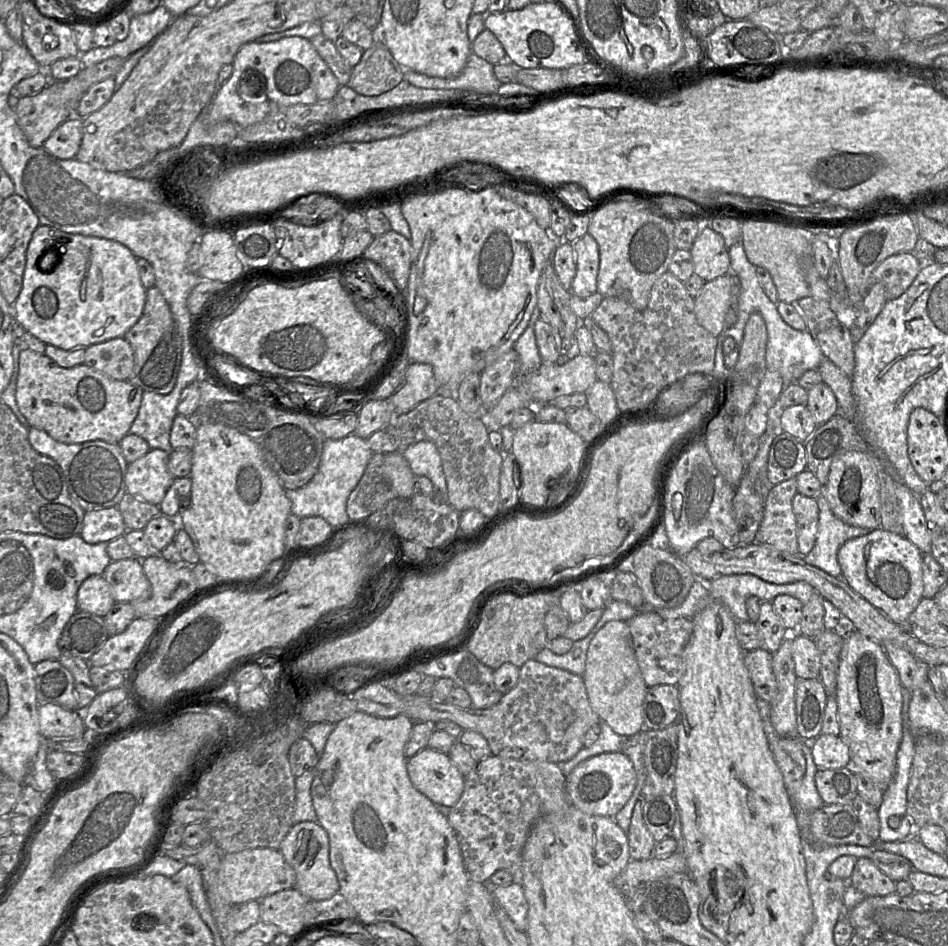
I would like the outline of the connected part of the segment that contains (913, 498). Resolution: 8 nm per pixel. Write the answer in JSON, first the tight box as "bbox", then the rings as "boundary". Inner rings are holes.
{"bbox":[895,482,932,554],"boundary":[[[895,482],[895,493],[902,516],[904,536],[922,554],[930,554],[932,536],[927,527],[919,496],[913,493],[904,483],[897,482]]]}

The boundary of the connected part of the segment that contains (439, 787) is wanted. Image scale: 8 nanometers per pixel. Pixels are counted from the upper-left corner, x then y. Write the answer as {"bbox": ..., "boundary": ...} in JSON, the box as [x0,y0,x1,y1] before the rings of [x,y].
{"bbox":[407,747,465,808],"boundary":[[[426,747],[407,759],[413,786],[433,803],[452,808],[462,796],[465,778],[448,754]]]}

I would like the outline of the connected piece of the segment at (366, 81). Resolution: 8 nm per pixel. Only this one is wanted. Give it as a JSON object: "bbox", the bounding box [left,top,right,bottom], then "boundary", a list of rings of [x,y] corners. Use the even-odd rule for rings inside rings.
{"bbox":[347,42,404,96],"boundary":[[[375,42],[363,51],[359,63],[352,68],[347,86],[360,95],[379,96],[392,90],[403,78],[404,68],[383,42]]]}

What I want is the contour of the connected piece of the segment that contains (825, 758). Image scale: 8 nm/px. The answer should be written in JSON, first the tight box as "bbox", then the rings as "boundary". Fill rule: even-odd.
{"bbox":[811,734,850,769],"boundary":[[[820,734],[811,751],[818,769],[850,767],[850,749],[839,735]]]}

